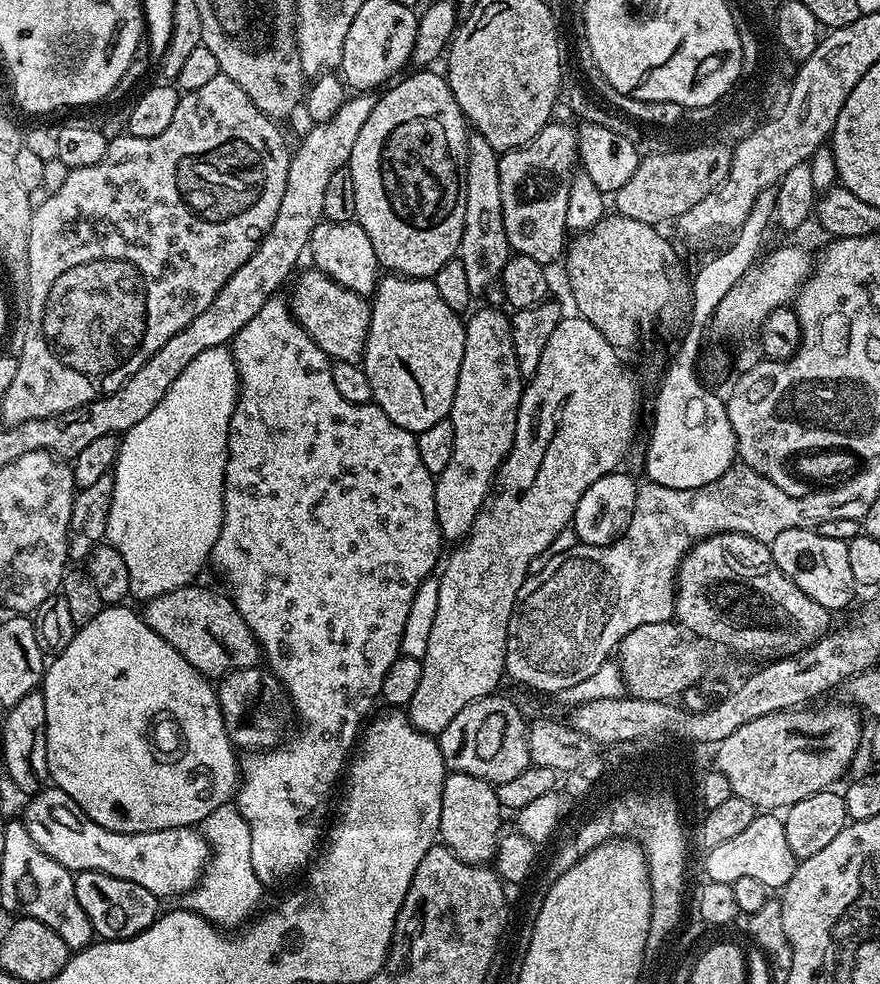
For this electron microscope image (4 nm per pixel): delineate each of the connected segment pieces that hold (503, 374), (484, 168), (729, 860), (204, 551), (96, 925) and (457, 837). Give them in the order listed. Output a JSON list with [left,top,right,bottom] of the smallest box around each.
[[435,306,524,542],[458,134,510,294],[703,814,798,890],[105,347,240,602],[74,872,161,940],[439,772,502,866]]

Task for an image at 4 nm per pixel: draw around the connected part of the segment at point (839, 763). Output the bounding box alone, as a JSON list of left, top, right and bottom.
[715,703,862,810]

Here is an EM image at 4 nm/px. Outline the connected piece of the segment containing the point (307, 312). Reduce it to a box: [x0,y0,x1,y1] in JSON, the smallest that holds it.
[290,270,372,361]

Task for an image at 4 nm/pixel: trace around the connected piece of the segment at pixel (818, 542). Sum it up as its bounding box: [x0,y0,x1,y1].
[770,528,858,610]

